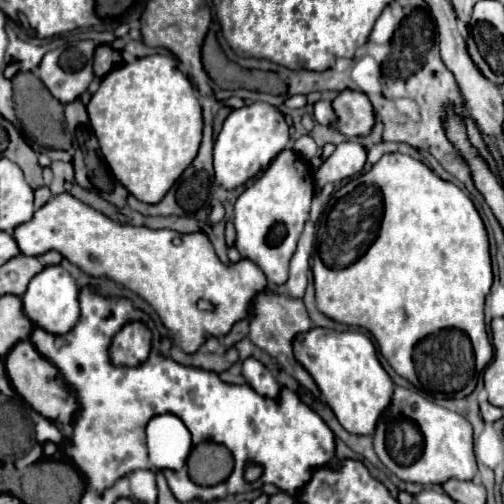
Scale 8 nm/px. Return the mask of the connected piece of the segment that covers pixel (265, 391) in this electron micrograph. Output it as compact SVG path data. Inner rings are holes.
M247 358L243 360L243 376L247 380L247 384L261 396L267 398L277 398L281 386L277 384L277 380L273 378L273 374L255 358Z

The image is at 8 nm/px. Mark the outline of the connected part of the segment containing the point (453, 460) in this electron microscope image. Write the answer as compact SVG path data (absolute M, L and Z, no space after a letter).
M395 388L391 404L373 432L373 446L387 470L403 482L443 484L449 478L473 480L477 476L471 424L461 414L437 406L409 388Z

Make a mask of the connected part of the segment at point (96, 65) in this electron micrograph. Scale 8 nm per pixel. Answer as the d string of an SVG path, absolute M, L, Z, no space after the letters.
M97 46L95 50L95 58L93 58L93 70L97 76L105 76L109 74L113 68L123 64L123 56L119 50L111 48L111 46Z

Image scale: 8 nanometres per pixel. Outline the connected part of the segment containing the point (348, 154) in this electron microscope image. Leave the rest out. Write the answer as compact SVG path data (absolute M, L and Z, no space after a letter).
M345 140L337 144L335 152L315 173L316 192L321 191L327 183L337 183L339 180L359 174L365 166L365 158L365 148L357 140Z

